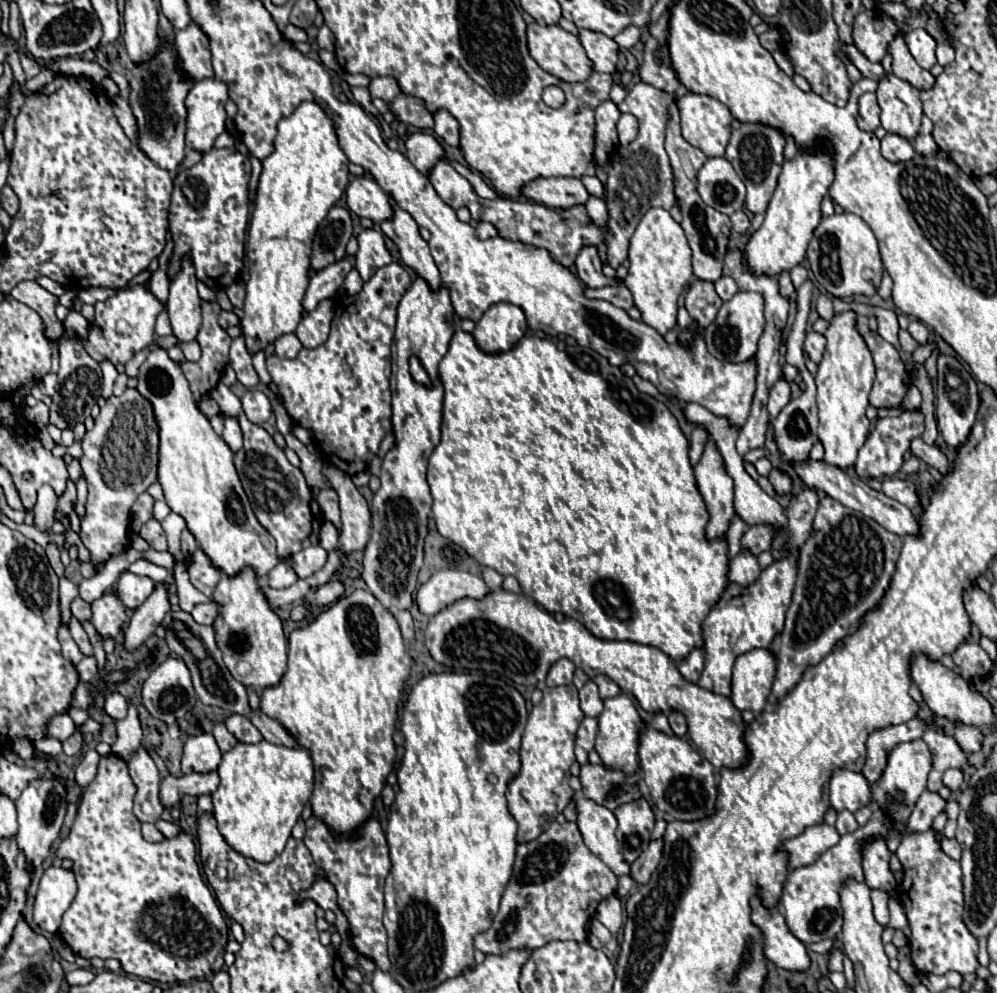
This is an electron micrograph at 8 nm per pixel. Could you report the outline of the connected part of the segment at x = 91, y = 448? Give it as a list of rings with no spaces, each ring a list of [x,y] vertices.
[[[125,390],[123,396],[111,396],[105,404],[105,408],[101,408],[99,418],[95,420],[95,426],[91,432],[85,434],[83,438],[83,474],[89,486],[89,496],[85,502],[85,516],[81,518],[81,540],[85,544],[85,548],[91,554],[91,562],[93,564],[103,564],[109,558],[121,554],[127,546],[129,546],[129,518],[131,518],[131,506],[137,500],[137,496],[141,492],[145,492],[155,480],[157,480],[157,428],[155,428],[155,418],[151,412],[151,404],[147,404],[147,400],[143,400],[143,396],[139,396],[139,392],[135,390]]]

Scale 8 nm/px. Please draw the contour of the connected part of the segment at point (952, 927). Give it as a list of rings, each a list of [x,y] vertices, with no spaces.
[[[929,828],[927,832],[909,832],[903,836],[899,848],[897,848],[897,858],[903,866],[903,880],[897,888],[897,898],[905,908],[911,936],[909,936],[909,948],[911,948],[911,960],[913,966],[921,974],[947,974],[951,970],[959,974],[971,974],[979,966],[977,962],[977,940],[967,932],[967,926],[961,920],[963,912],[963,884],[961,884],[961,866],[957,860],[949,858],[941,850],[941,840],[943,832],[937,832]]]

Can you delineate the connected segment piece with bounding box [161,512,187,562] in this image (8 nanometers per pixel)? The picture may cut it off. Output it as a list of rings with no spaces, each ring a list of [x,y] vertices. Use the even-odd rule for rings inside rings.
[[[171,512],[161,522],[161,526],[163,526],[165,534],[167,534],[167,542],[169,542],[169,548],[167,550],[169,550],[169,554],[175,558],[175,562],[181,562],[183,560],[183,554],[181,554],[181,548],[179,548],[179,538],[181,538],[181,532],[187,528],[185,520],[179,514]]]

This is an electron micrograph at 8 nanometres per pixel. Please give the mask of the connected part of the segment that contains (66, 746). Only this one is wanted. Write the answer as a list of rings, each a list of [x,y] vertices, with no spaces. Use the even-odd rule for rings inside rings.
[[[73,734],[73,736],[69,736],[69,738],[63,742],[63,752],[65,752],[67,756],[77,756],[77,754],[81,752],[81,744],[83,744],[81,734]]]

